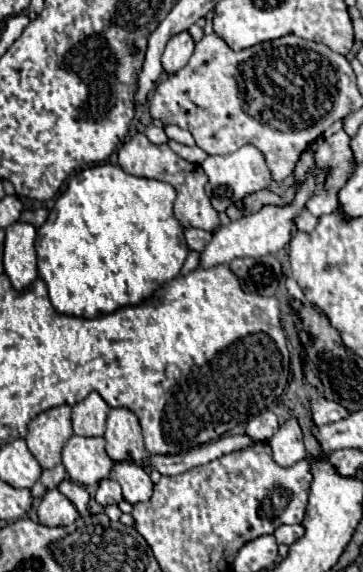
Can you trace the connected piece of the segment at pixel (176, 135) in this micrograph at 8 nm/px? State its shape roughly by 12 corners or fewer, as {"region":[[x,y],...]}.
{"region":[[178,126],[164,130],[174,142],[196,146],[192,134]]}

